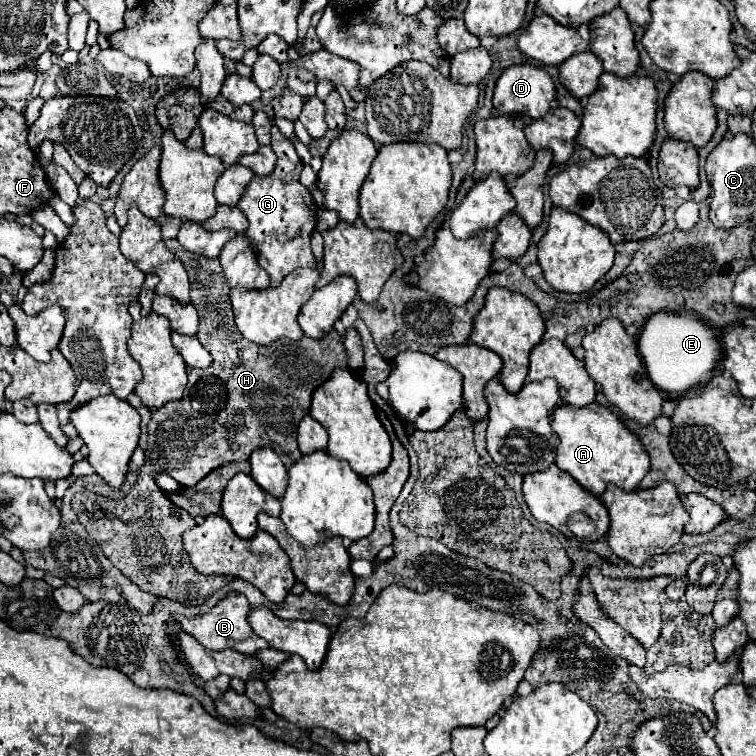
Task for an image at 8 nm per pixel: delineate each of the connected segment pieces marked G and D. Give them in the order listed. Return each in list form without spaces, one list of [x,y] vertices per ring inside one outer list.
[[[275,125],[271,127],[271,147],[277,153],[275,171],[267,177],[253,177],[251,185],[247,185],[239,201],[239,209],[249,221],[249,227],[245,231],[247,243],[253,245],[259,265],[269,273],[271,287],[277,287],[283,281],[283,277],[287,277],[287,273],[293,273],[295,269],[317,269],[317,261],[309,245],[309,237],[317,223],[317,203],[313,201],[309,189],[299,183],[303,163],[295,147],[281,135],[281,131]]]
[[[521,63],[521,65],[513,65],[507,67],[495,87],[495,95],[493,95],[493,107],[495,113],[507,113],[507,115],[529,115],[533,119],[543,117],[549,107],[551,101],[555,99],[557,91],[553,85],[553,79],[549,77],[549,73],[537,65],[529,65],[529,63]]]

